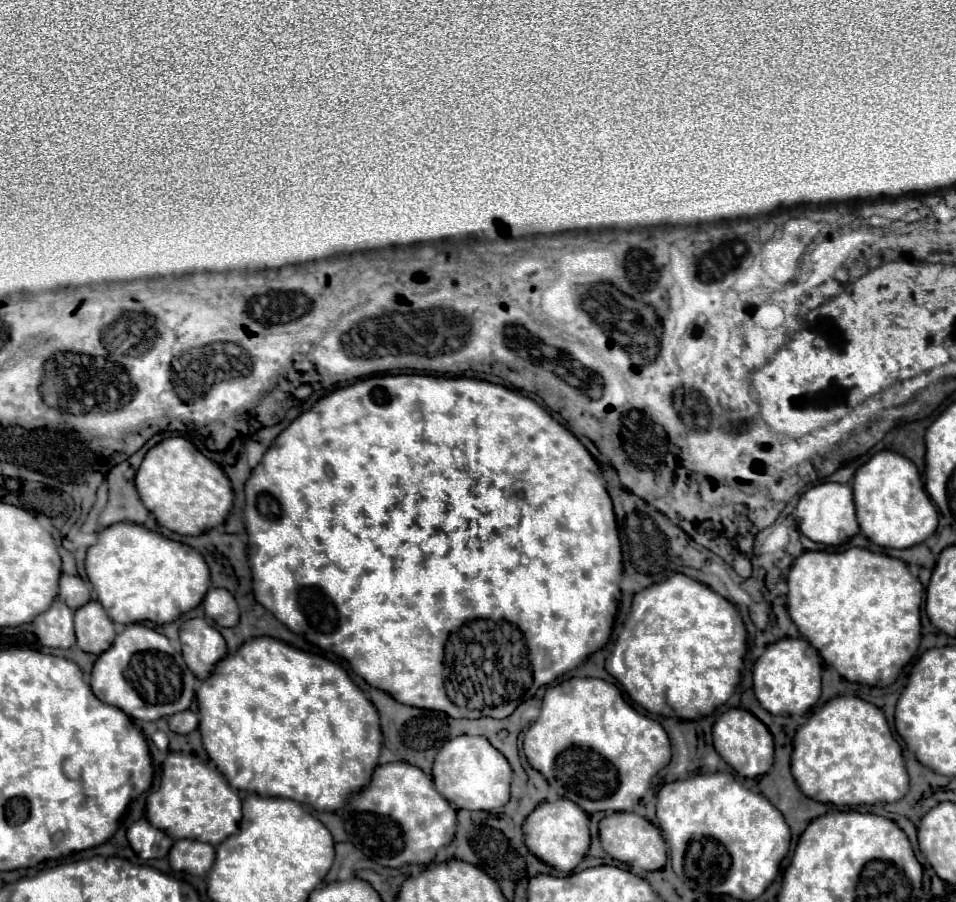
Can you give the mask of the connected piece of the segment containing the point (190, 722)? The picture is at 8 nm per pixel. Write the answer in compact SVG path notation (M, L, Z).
M186 709L186 711L180 711L180 713L172 715L168 719L168 725L170 725L170 731L186 735L186 733L190 733L190 731L194 731L198 727L198 715L192 713L190 709Z

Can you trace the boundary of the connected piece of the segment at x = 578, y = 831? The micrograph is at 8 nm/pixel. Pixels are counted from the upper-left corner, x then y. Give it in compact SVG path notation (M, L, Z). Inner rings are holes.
M558 799L552 803L540 803L524 821L522 825L526 847L544 863L560 869L560 871L574 871L574 867L582 861L590 847L590 831L588 831L588 815L576 807L576 803L568 799Z

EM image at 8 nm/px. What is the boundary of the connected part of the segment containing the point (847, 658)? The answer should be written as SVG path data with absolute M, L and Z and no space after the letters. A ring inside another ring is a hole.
M850 547L846 551L804 551L788 575L788 613L800 635L818 649L820 657L832 665L844 679L888 687L902 667L918 651L920 643L920 603L922 585L908 571L906 563L868 549Z

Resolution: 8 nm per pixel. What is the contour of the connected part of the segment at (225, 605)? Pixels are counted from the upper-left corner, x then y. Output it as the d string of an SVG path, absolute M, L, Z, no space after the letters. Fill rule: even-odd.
M212 587L212 589L208 589L202 605L204 605L206 615L212 621L216 621L220 627L234 627L238 623L240 611L238 611L238 605L230 591Z

